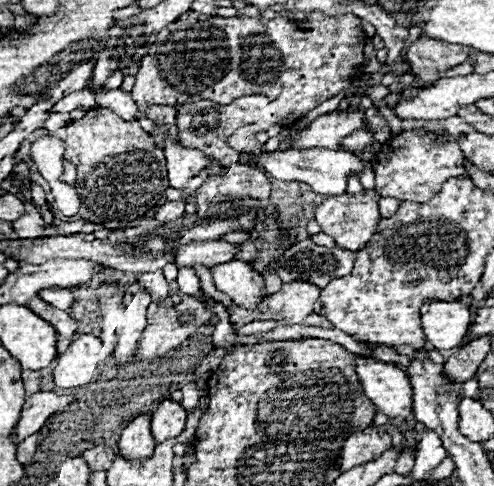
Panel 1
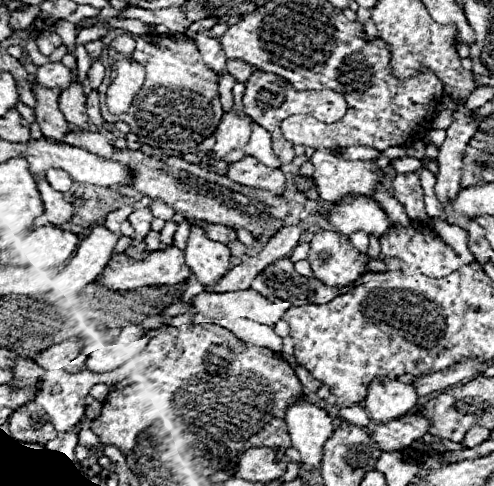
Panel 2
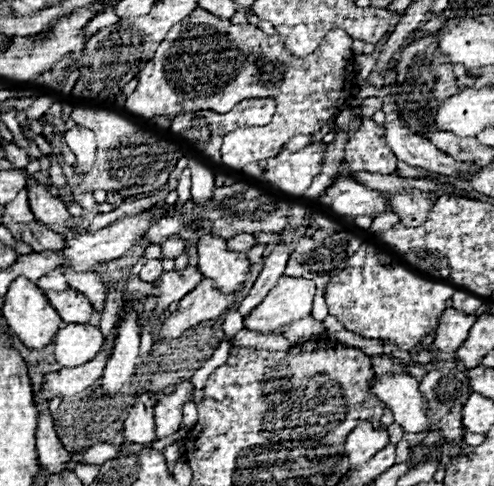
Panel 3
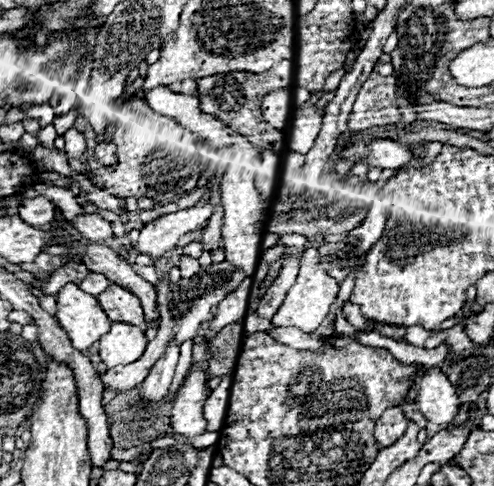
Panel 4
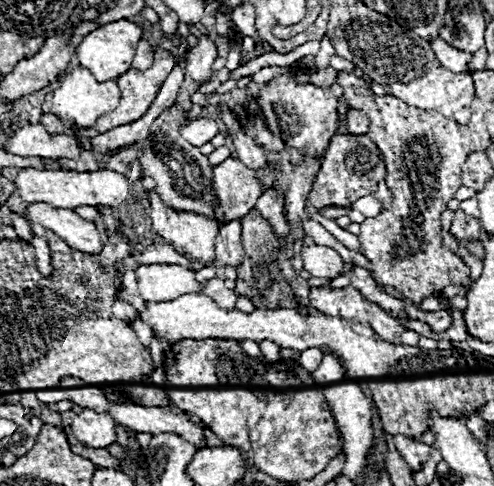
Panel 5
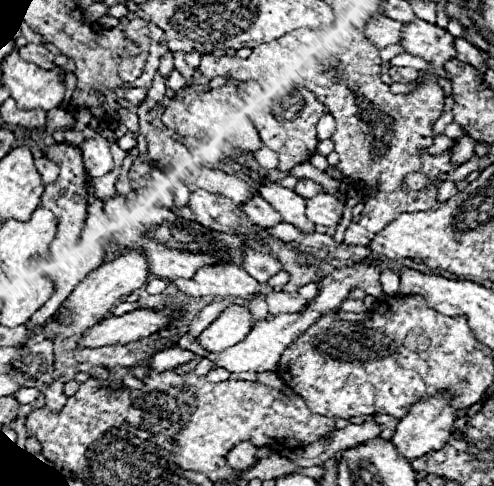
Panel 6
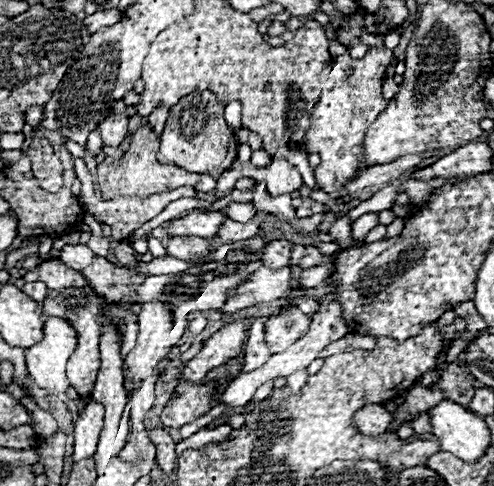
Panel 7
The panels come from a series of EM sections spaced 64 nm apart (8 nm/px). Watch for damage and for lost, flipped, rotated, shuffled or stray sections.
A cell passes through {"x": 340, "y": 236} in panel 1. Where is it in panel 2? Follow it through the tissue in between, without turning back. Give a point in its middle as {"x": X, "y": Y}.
{"x": 336, "y": 263}

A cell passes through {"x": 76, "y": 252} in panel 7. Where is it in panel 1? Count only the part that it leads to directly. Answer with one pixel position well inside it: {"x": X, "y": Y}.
{"x": 31, "y": 226}

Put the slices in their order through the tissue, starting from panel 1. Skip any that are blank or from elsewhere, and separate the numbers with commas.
1, 2, 3, 4, 5, 6, 7

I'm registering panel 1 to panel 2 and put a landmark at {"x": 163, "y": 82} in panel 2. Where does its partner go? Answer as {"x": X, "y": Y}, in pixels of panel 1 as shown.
{"x": 100, "y": 162}

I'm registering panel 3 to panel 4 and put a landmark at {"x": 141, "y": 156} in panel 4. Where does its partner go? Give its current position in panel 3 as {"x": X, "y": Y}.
{"x": 116, "y": 145}

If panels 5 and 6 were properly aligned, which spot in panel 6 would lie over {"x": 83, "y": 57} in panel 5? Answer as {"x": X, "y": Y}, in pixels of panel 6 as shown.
{"x": 1, "y": 215}

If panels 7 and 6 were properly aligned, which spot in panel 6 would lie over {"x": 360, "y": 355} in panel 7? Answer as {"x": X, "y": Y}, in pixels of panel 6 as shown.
{"x": 271, "y": 394}

